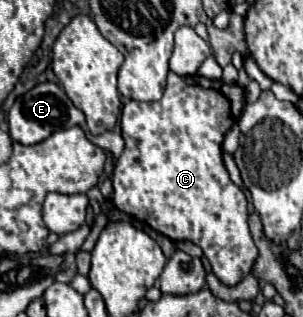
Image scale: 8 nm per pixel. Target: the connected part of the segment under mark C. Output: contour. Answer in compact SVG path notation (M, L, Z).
M170 71L168 85L164 87L160 101L128 101L122 107L120 127L126 145L114 169L114 207L150 225L154 231L166 235L172 241L188 239L202 247L214 275L228 287L238 285L252 271L252 265L258 257L258 249L248 229L246 195L232 183L222 155L224 135L238 121L244 103L246 91L238 83L224 83L222 79L212 81L200 75L180 77Z

